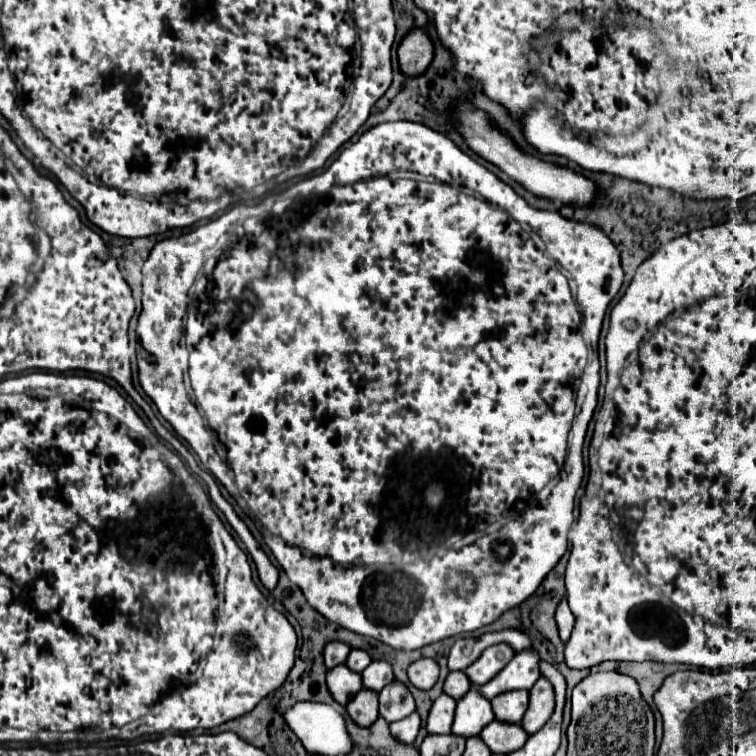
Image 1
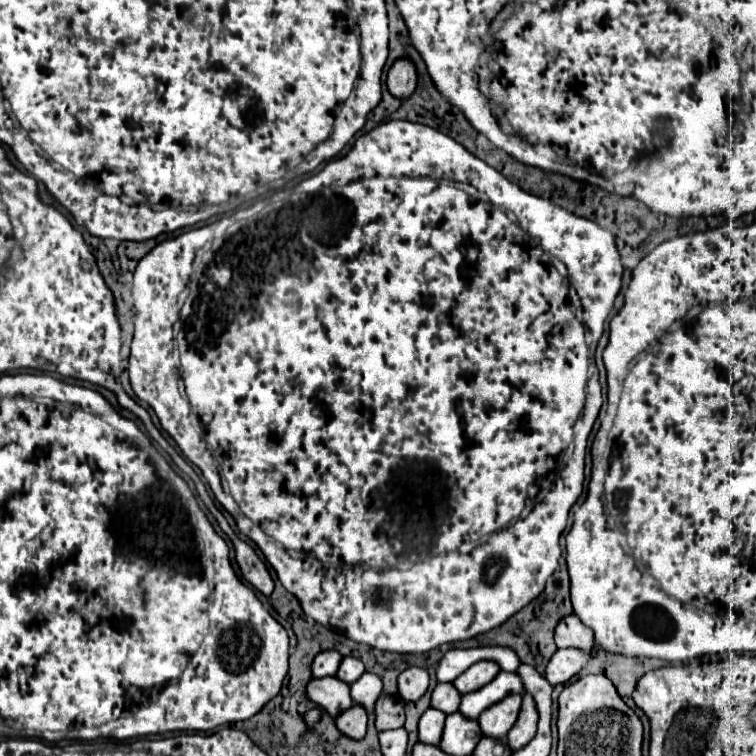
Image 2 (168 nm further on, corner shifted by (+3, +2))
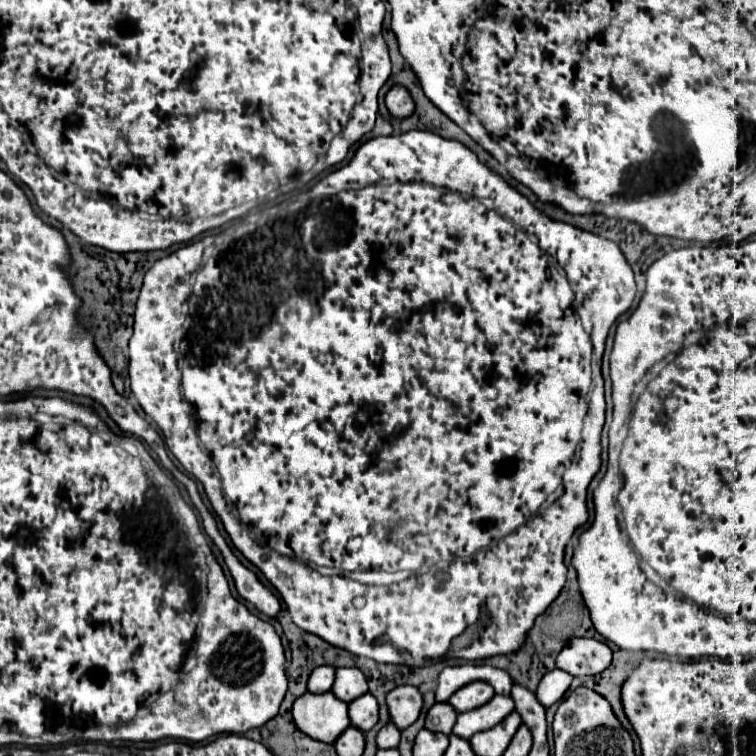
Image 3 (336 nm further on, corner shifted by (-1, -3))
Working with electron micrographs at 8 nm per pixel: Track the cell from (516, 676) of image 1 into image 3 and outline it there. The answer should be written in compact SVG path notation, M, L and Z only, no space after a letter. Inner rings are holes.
M494 696L484 708L476 708L476 712L458 714L458 720L452 728L452 734L464 740L470 740L474 734L484 732L500 724L514 710L510 696Z

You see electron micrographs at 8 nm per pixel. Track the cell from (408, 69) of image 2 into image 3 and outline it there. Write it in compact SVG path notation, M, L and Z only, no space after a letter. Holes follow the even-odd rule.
M394 86L388 94L386 94L386 108L392 114L392 118L402 120L414 114L414 102L410 98L410 92L402 86Z

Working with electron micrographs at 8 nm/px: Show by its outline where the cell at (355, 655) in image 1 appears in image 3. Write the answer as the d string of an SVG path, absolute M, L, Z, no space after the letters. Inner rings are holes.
M338 668L332 692L338 700L352 702L358 696L368 692L368 684L366 684L364 674L358 668Z

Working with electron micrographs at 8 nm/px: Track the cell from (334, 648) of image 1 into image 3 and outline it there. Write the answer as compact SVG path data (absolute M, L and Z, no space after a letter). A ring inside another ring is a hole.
M320 666L308 678L308 692L324 694L324 692L330 692L332 684L334 684L334 668L332 666Z

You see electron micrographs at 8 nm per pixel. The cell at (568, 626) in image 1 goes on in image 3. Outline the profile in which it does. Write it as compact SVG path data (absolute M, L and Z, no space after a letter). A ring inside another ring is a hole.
M572 638L558 654L556 666L570 676L594 676L604 672L612 662L608 644L594 638Z

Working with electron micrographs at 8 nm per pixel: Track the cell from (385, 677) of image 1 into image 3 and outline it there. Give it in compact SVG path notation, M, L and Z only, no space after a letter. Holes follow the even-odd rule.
M364 694L348 704L348 718L350 726L358 728L360 732L368 732L378 722L378 702L372 694Z

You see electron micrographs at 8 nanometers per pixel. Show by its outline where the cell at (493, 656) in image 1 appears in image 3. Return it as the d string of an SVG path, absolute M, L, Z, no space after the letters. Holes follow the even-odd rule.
M472 682L464 688L460 688L458 692L454 692L448 700L448 704L458 712L468 712L468 710L474 710L474 708L480 708L484 706L486 702L490 702L494 696L494 690L492 686L488 686L486 682Z

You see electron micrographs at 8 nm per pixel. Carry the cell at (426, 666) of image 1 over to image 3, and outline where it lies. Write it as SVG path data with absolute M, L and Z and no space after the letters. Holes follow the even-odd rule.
M412 686L394 688L386 696L386 702L388 702L390 722L400 730L414 724L422 710L422 694L418 692L418 688L412 688Z

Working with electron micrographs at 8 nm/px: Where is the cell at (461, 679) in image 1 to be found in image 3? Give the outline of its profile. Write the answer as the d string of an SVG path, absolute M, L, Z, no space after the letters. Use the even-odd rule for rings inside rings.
M442 702L442 704L434 704L428 714L426 714L426 724L424 728L430 732L442 732L442 734L450 734L452 732L452 724L456 722L456 712L450 704Z

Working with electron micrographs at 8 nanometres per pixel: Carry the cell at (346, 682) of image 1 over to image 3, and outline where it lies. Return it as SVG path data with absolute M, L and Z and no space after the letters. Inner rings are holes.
M332 692L300 696L292 706L294 724L306 736L318 742L334 744L336 738L348 728L348 704L336 700Z

